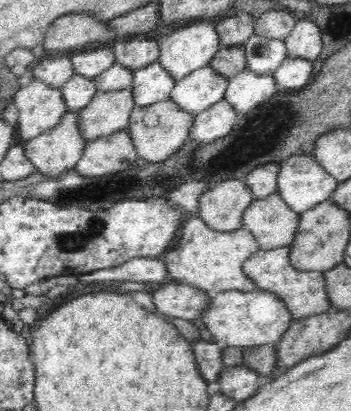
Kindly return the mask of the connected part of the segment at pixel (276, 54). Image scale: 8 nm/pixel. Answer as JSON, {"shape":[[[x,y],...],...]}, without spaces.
{"shape":[[[255,34],[242,47],[246,53],[246,68],[258,74],[272,74],[289,57],[282,39],[264,38]]]}

